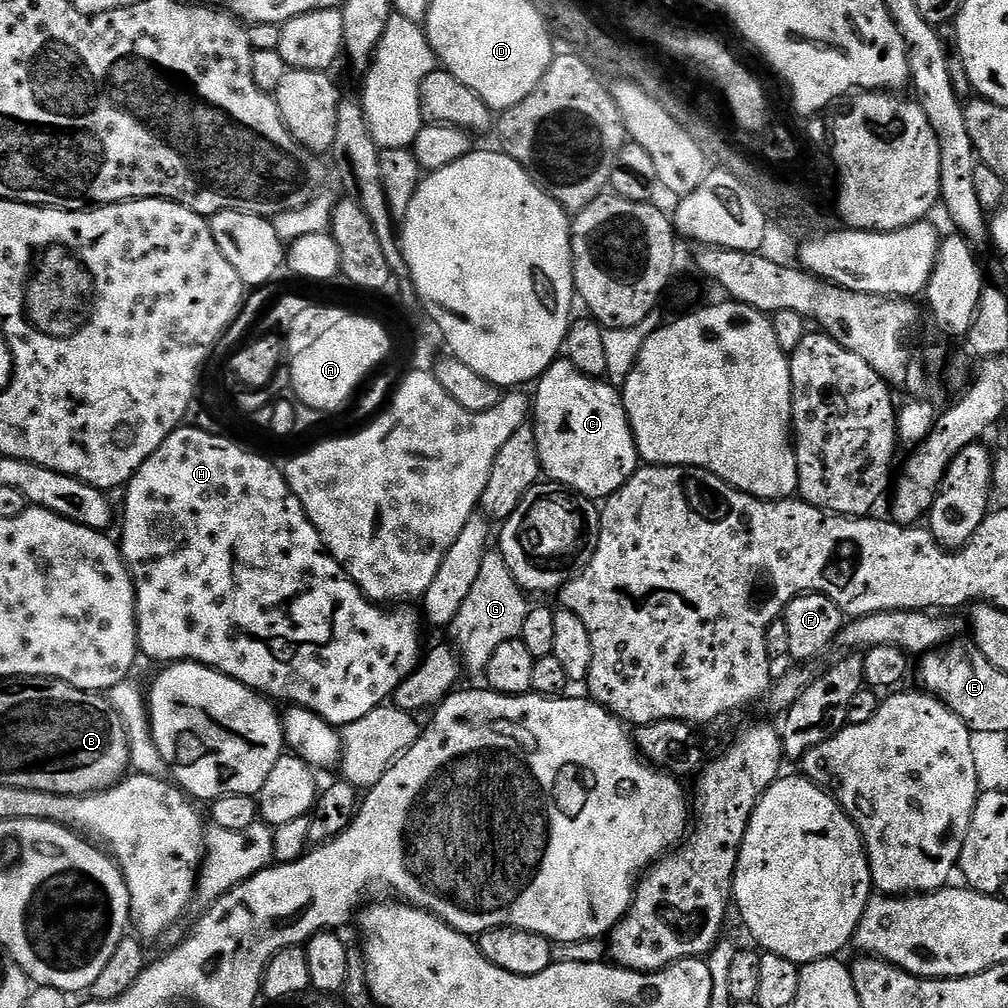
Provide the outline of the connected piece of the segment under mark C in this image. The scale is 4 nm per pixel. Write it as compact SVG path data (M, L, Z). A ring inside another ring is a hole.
M558 358L549 368L540 375L539 380L535 381L534 389L536 388L536 400L534 396L534 431L536 433L536 445L538 446L538 458L540 459L541 473L551 483L557 486L563 486L565 489L571 490L592 502L603 502L609 496L618 491L630 477L636 473L637 468L641 467L642 461L636 443L634 442L634 434L632 427L628 421L628 415L624 409L624 397L613 385L609 384L607 379L587 376L582 374L569 360Z

